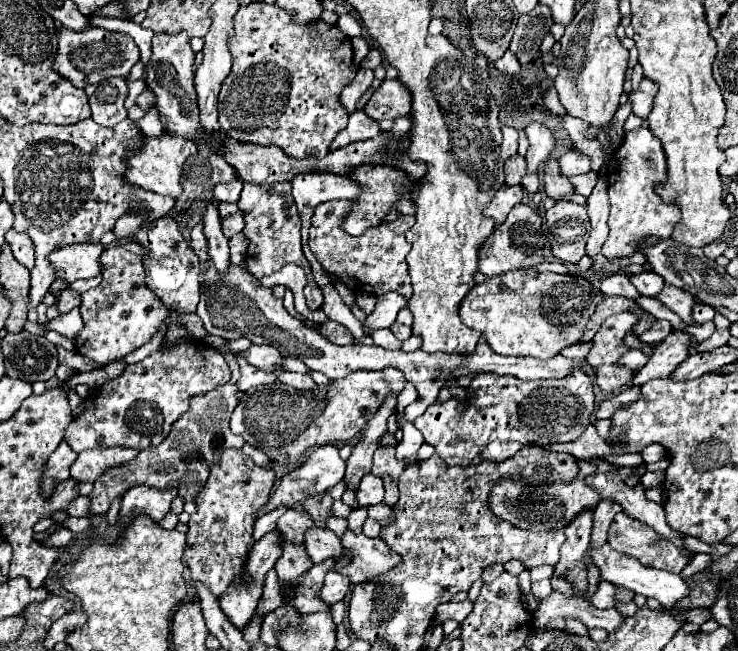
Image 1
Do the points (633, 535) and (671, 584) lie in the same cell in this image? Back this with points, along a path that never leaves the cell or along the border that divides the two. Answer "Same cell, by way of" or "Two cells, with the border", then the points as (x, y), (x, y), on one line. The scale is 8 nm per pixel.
Two cells, with the border (608, 544), (611, 546), (611, 549), (633, 556), (647, 567), (680, 574)

